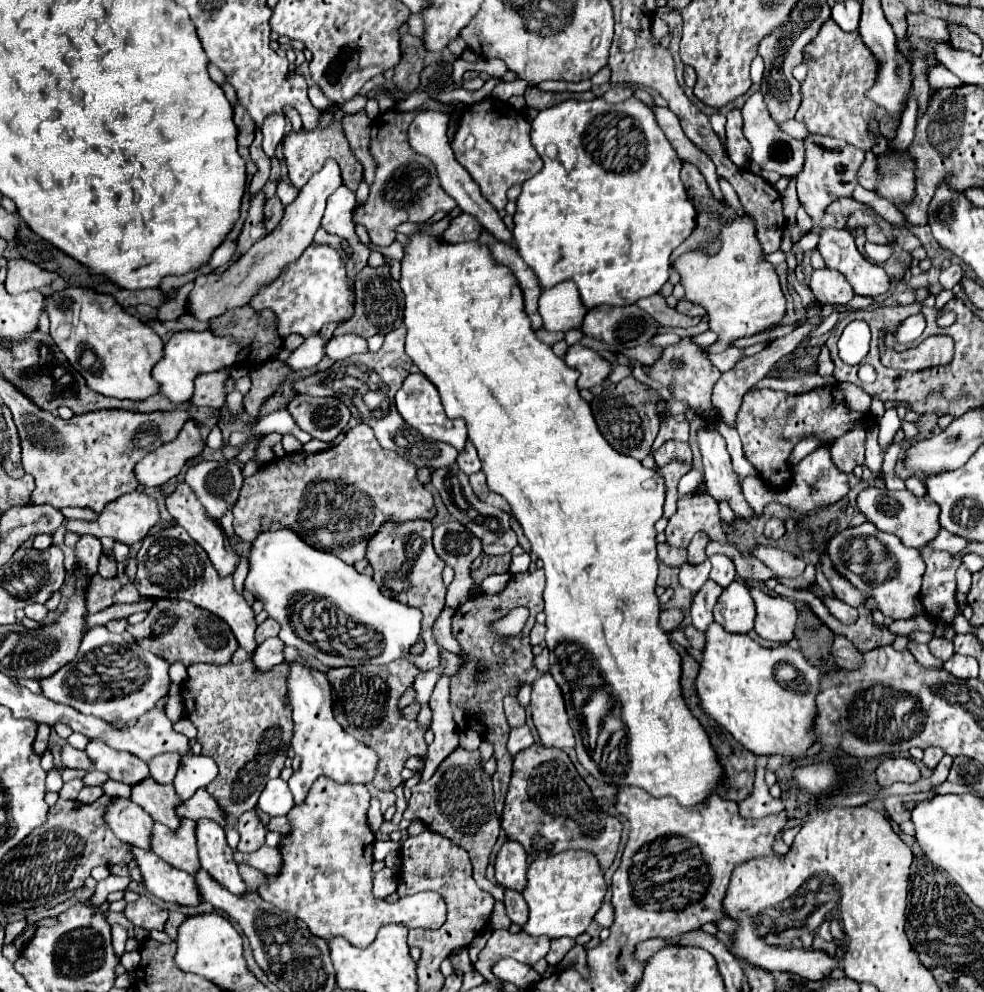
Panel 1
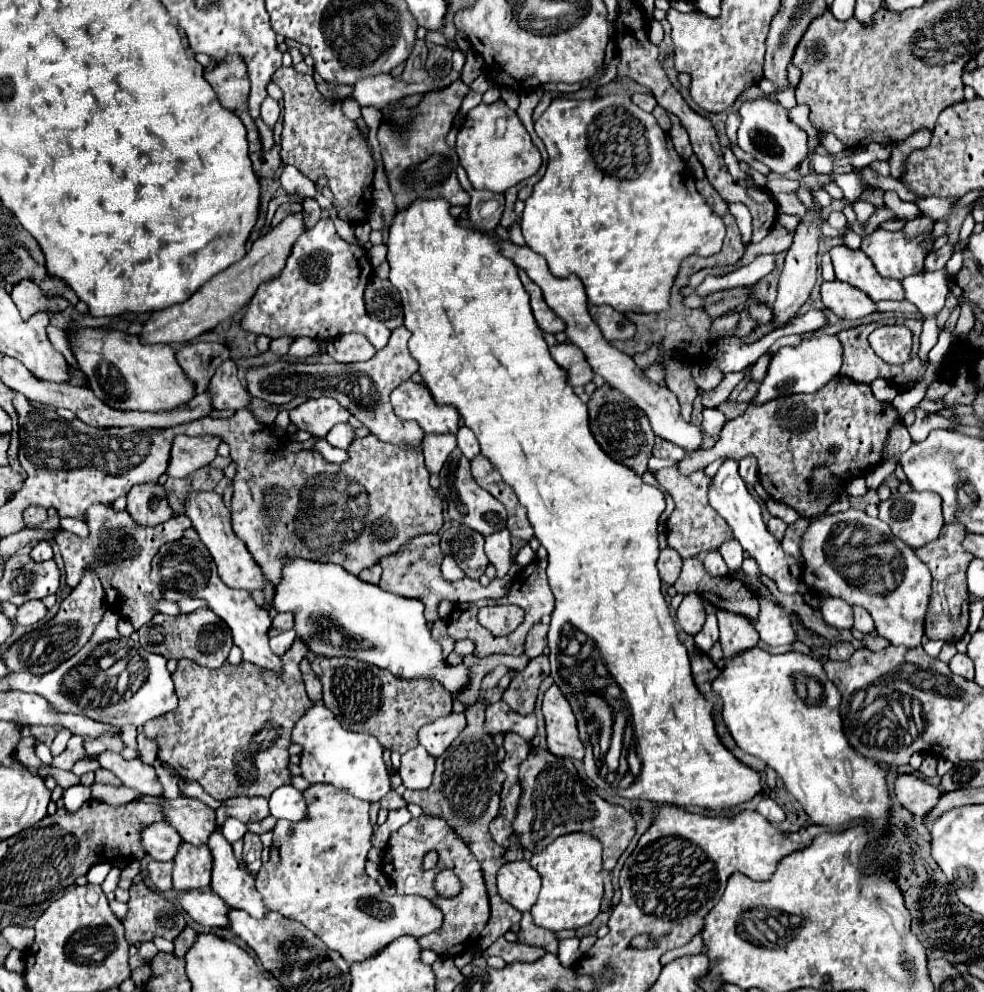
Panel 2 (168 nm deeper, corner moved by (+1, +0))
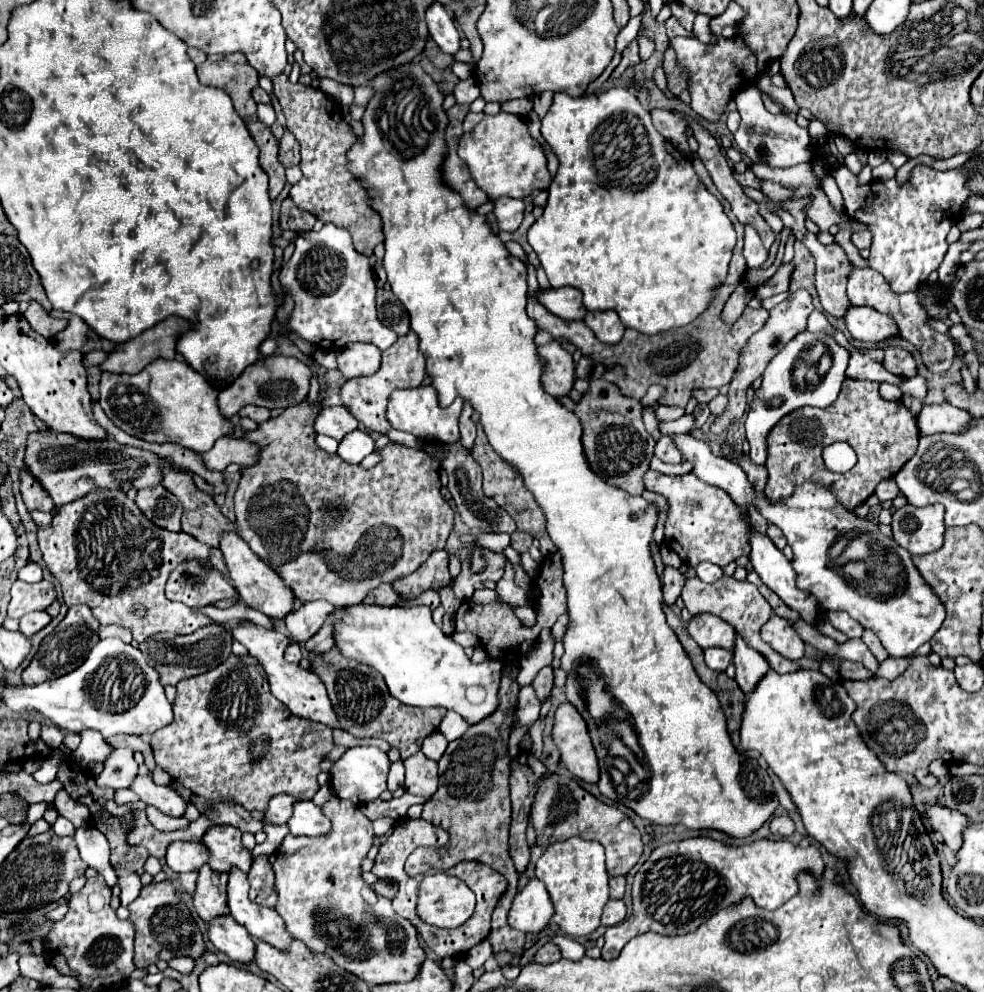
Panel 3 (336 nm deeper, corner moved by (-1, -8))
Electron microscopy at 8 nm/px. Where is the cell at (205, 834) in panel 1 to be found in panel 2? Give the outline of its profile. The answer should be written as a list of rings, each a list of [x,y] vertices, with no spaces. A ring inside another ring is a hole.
[[[221,832],[211,834],[209,848],[213,854],[213,892],[219,894],[231,908],[245,910],[253,918],[265,918],[271,910],[257,892],[255,878],[239,866],[231,844],[223,838]]]

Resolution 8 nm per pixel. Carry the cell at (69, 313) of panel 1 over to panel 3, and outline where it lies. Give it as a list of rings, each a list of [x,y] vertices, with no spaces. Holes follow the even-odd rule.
[[[157,358],[137,374],[103,372],[99,392],[101,392],[99,402],[105,414],[113,420],[113,424],[127,434],[141,436],[147,442],[177,442],[193,452],[207,452],[217,438],[227,436],[233,430],[233,426],[221,416],[217,408],[215,388],[203,376],[199,376],[199,372],[195,372],[187,362]]]

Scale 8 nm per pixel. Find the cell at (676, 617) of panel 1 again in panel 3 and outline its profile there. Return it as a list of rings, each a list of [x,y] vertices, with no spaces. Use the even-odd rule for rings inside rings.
[[[695,614],[687,624],[687,632],[701,648],[709,646],[721,646],[729,650],[733,648],[735,628],[731,628],[725,620],[719,620],[719,616]]]

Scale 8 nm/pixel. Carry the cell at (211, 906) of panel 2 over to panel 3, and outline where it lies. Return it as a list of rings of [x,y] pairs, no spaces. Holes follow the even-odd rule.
[[[221,914],[207,922],[207,936],[213,946],[225,952],[235,962],[251,962],[255,954],[255,942],[249,932],[237,924],[229,914]]]

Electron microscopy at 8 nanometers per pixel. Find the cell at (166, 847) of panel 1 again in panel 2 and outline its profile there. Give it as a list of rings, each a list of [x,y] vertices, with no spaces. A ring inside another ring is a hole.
[[[181,844],[177,856],[173,858],[173,886],[177,892],[201,890],[211,884],[211,870],[213,870],[213,856],[207,846],[191,846]]]

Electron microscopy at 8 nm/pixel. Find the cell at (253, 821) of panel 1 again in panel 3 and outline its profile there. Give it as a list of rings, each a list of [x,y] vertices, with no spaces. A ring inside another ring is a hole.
[[[267,856],[253,858],[251,870],[249,870],[249,896],[257,904],[275,908],[275,890],[273,890],[273,868]]]

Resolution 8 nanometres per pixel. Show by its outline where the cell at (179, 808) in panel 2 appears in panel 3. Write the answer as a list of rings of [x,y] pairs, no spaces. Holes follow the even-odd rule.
[[[213,824],[201,838],[209,850],[209,866],[217,872],[227,872],[227,868],[239,866],[243,872],[249,872],[251,852],[241,846],[241,832],[233,826]]]

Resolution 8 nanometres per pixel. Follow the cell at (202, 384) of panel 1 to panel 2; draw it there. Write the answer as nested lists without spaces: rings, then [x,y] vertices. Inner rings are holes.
[[[225,360],[217,368],[209,392],[213,394],[215,410],[241,410],[251,404],[249,392],[241,386],[237,378],[237,366],[233,360]]]

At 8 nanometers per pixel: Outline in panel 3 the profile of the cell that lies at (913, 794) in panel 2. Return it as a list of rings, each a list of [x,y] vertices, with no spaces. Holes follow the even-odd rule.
[[[925,804],[925,816],[927,822],[935,832],[943,836],[943,842],[955,850],[961,844],[961,832],[967,826],[967,816],[959,810],[951,810],[947,806],[927,806]]]

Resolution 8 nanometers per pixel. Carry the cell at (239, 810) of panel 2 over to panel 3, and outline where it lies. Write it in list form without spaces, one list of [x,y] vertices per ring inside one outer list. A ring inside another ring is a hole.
[[[279,794],[279,796],[271,798],[267,810],[263,812],[265,814],[263,822],[267,822],[267,824],[285,824],[291,816],[291,804],[293,802],[297,802],[297,800],[293,796],[287,796],[287,794]]]

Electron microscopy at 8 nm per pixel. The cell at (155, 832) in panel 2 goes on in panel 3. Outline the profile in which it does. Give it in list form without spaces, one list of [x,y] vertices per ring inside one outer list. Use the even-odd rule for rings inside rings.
[[[171,842],[165,860],[173,872],[193,872],[207,862],[207,848],[199,842]]]

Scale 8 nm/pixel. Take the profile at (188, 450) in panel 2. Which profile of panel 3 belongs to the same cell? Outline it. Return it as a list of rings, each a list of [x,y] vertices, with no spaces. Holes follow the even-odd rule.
[[[223,436],[215,442],[215,446],[207,452],[201,454],[203,464],[207,466],[207,470],[213,472],[223,472],[227,468],[227,464],[237,462],[239,466],[247,466],[251,464],[259,454],[259,448],[255,448],[255,444],[247,442],[247,440],[239,440],[239,438],[231,438],[231,436]]]

